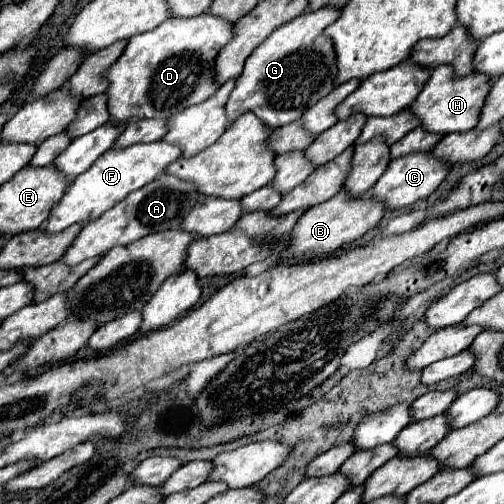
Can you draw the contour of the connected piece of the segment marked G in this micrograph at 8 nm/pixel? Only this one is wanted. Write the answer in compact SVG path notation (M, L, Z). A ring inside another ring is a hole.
M336 8L304 12L298 18L282 24L276 32L272 32L268 40L262 42L250 54L244 72L236 78L236 86L226 102L228 122L234 122L244 112L254 112L266 126L280 128L284 124L300 120L312 104L330 94L336 76L336 56L334 48L330 46L330 40L324 38L322 32L338 18L338 14L340 10Z

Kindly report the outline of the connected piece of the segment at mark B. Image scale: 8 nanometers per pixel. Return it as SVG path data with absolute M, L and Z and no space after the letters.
M338 192L334 198L326 200L324 204L318 204L302 214L302 218L296 222L288 252L292 262L308 262L314 258L324 258L336 252L338 248L352 244L354 240L362 238L368 230L372 230L384 216L382 204L368 200L368 198L356 198L356 200L346 200L346 192Z

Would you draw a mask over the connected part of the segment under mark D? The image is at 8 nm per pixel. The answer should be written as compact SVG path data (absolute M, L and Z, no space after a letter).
M202 14L194 18L168 18L158 28L142 32L128 40L122 56L108 68L104 78L110 82L108 122L120 124L136 118L170 118L192 104L200 104L216 92L214 60L224 44L230 40L232 24Z

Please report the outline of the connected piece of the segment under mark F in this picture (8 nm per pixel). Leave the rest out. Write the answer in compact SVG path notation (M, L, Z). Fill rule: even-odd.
M166 142L134 144L134 146L128 146L122 150L104 152L84 174L76 176L74 182L68 184L60 202L56 202L56 206L50 210L50 216L44 224L44 232L56 234L72 224L84 224L88 220L100 218L114 204L122 202L130 192L140 190L142 186L152 182L176 158L180 158L178 146L172 146Z

